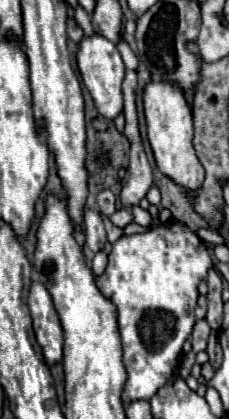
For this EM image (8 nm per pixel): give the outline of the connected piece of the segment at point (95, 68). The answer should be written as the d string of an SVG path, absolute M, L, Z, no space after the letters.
M84 37L78 43L78 53L76 53L76 63L78 63L78 72L80 73L83 86L90 91L96 109L100 115L106 119L114 119L122 111L122 79L124 79L124 63L122 57L112 41L106 37Z

